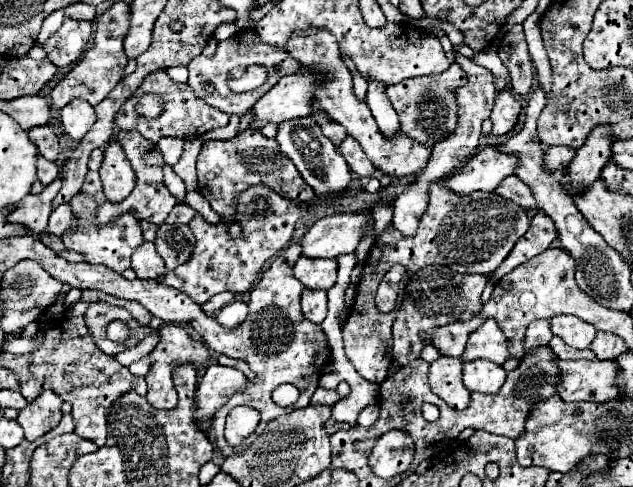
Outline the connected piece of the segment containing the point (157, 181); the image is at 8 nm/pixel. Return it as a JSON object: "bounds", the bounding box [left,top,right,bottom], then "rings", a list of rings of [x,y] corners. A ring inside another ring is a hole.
{"bounds":[81,132,177,226],"rings":[[[117,132],[117,142],[121,144],[121,148],[125,150],[127,154],[127,160],[131,162],[135,174],[137,174],[137,184],[135,184],[135,190],[121,202],[121,204],[109,204],[107,202],[104,193],[103,186],[99,176],[99,173],[96,171],[89,171],[85,176],[85,184],[81,188],[81,194],[87,194],[91,196],[95,202],[97,202],[97,216],[95,216],[95,224],[99,226],[105,226],[109,222],[113,222],[115,218],[127,214],[127,212],[133,212],[135,216],[139,216],[141,220],[149,220],[153,224],[163,224],[165,218],[169,216],[171,208],[177,204],[177,200],[167,192],[165,184],[163,184],[163,156],[159,152],[159,148],[145,140],[139,132]]]}

